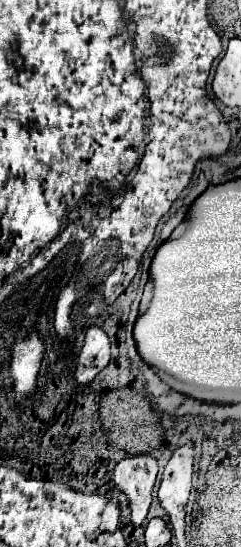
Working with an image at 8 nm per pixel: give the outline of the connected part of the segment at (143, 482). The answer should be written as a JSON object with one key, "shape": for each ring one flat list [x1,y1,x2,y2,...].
{"shape":[[129,456,115,466,113,482,127,496,131,524,137,528,147,518,151,506,151,490,157,476,157,460,151,456]]}

